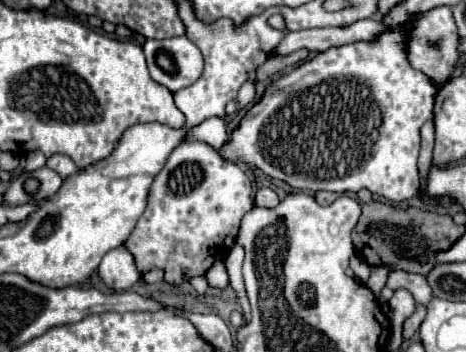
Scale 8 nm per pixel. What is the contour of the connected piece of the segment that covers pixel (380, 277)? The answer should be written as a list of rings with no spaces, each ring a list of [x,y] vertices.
[[[373,267],[371,269],[371,277],[367,281],[367,287],[373,291],[373,293],[381,293],[381,289],[385,287],[385,281],[387,281],[387,271],[385,267]]]

